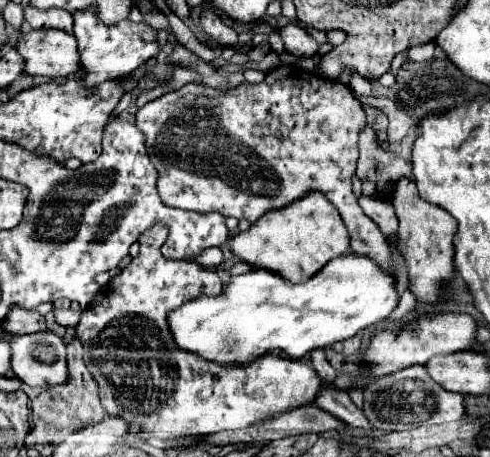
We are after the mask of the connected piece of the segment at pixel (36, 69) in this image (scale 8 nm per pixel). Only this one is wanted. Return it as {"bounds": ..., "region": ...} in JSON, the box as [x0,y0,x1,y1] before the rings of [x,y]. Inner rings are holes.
{"bounds":[16,30,80,78],"region":[[[28,30],[16,42],[24,58],[24,72],[30,76],[68,78],[80,70],[76,38],[64,30]]]}

